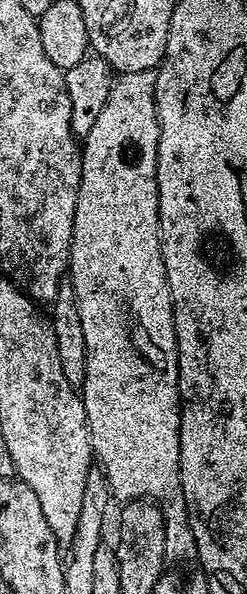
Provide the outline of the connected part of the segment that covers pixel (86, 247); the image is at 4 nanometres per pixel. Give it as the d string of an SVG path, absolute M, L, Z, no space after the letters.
M146 70L145 72L133 72L132 74L124 74L116 77L111 84L109 92L109 100L105 100L105 108L101 108L101 116L97 116L97 120L93 123L93 128L89 128L89 132L85 136L85 141L82 143L83 151L83 167L81 168L81 188L77 192L77 208L73 216L73 236L71 237L71 256L69 259L69 279L76 292L76 300L78 311L81 316L82 331L85 334L85 348L87 349L87 371L85 372L84 382L81 387L81 395L85 408L85 415L88 417L88 431L91 434L91 452L97 466L103 471L107 478L110 497L117 500L120 498L120 503L126 504L132 500L158 500L161 503L163 519L165 520L165 540L167 541L167 552L172 559L176 558L179 562L187 562L196 557L195 552L195 537L191 531L191 523L187 521L187 505L183 499L183 494L179 491L179 412L181 409L181 399L179 396L179 349L177 348L177 340L175 339L175 313L173 312L173 304L171 303L171 293L169 292L169 284L167 283L167 273L165 272L165 260L161 256L161 240L159 239L159 189L157 188L157 148L159 147L159 117L157 116L157 108L155 107L155 70Z

